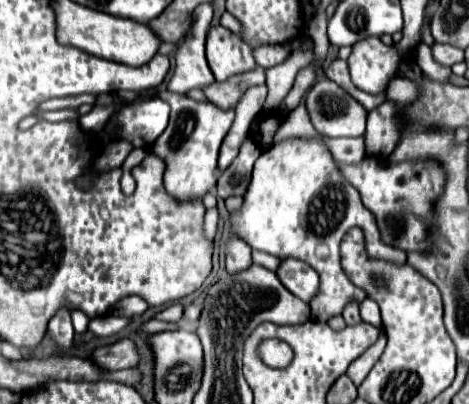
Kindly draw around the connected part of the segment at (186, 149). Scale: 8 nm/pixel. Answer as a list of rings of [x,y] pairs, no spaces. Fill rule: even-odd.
[[[170,90],[162,92],[162,100],[170,104],[170,122],[162,136],[154,142],[152,150],[166,162],[166,190],[178,200],[186,200],[192,196],[202,198],[216,186],[214,172],[218,148],[234,122],[234,108],[222,110],[212,102],[198,102],[188,98],[186,94],[174,94]]]

